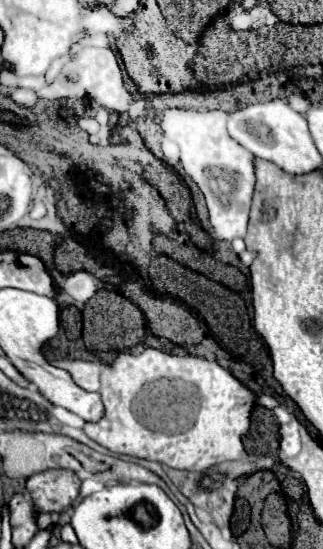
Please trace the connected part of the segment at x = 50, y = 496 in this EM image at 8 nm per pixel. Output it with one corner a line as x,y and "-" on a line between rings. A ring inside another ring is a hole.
46,470
26,480
32,502
42,512
64,512
72,508
80,492
80,478
72,470

